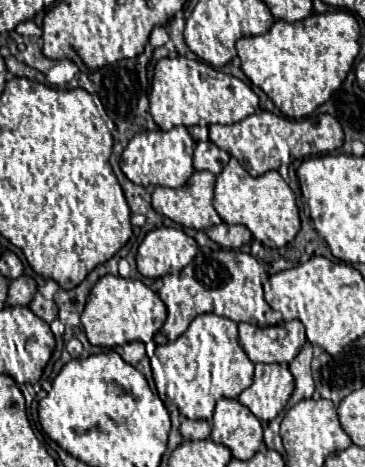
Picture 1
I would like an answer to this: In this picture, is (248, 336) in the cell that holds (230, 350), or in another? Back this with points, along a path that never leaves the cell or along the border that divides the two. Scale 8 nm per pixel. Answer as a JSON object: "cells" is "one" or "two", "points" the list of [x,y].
{"cells":"two","points":[[238,323],[239,344],[247,353],[247,356],[249,356],[249,360],[251,360],[251,362],[254,362],[254,364]]}

